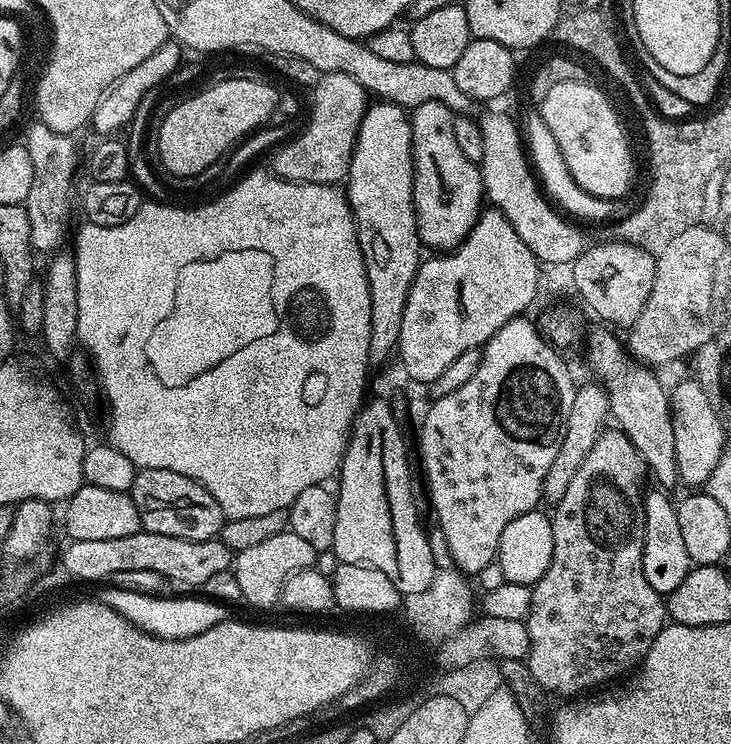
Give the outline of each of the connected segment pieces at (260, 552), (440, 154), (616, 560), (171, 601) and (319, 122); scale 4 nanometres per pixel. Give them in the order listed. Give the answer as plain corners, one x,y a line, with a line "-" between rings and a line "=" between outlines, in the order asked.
287,530
274,534
274,538
266,538
250,550
242,550
234,556
234,575
238,582
240,600
253,604
256,608
272,608
280,604
282,586
290,574
298,570
306,570
317,563
318,554
314,546
308,545
298,534
=
422,102
422,106
411,109
412,122
412,165
414,166
414,210
421,245
425,249
443,254
452,251
470,234
476,220
480,217
485,203
484,179
480,176
477,161
466,158
458,142
454,139
454,118
457,113
442,102
=
605,430
594,442
590,454
586,454
586,462
582,462
578,474
574,474
574,479
570,482
566,494
562,494
562,498
554,505
553,512
556,513
551,513
550,516
554,530
554,558
550,562
550,570
542,574
537,584
531,585
532,605
526,617
528,633
532,639
526,663
530,674
534,674
534,682
538,682
538,686
542,686
549,694
557,692
558,695
564,696
560,698
572,698
577,694
599,689
604,686
599,686
599,684
604,684
607,680
616,680
623,672
630,671
631,673
633,669
643,664
644,655
650,650
650,646
654,646
654,638
658,638
660,631
666,627
668,609
665,597
658,590
654,590
650,582
646,582
644,573
644,498
646,495
644,476
646,480
644,459
638,454
638,450
630,442
628,435
619,430
=
106,588
98,596
101,603
110,606
116,613
122,614
132,625
138,626
152,636
164,640
181,640
182,638
197,637
214,626
225,623
230,616
227,605
221,601
210,600
204,596
164,597
144,594
128,588
=
325,72
320,81
311,89
312,113
304,133
282,143
271,153
271,171
283,180
303,184
339,185
347,177
356,135
369,107
370,100
364,87
346,74

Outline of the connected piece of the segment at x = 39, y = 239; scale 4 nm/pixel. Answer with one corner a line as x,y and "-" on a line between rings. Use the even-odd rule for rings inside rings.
36,122
28,132
26,147
34,166
34,182
23,205
30,218
30,242
33,253
52,254
61,247
72,216
72,183
76,180
76,144
72,136
58,134
45,124

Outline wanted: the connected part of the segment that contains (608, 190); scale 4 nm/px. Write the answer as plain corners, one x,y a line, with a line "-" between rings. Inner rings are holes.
583,82
550,90
543,99
542,120
554,134
570,174
582,190
615,202
627,197
630,146
621,129
616,127
614,116
608,116
608,103
600,100
599,93
585,90

